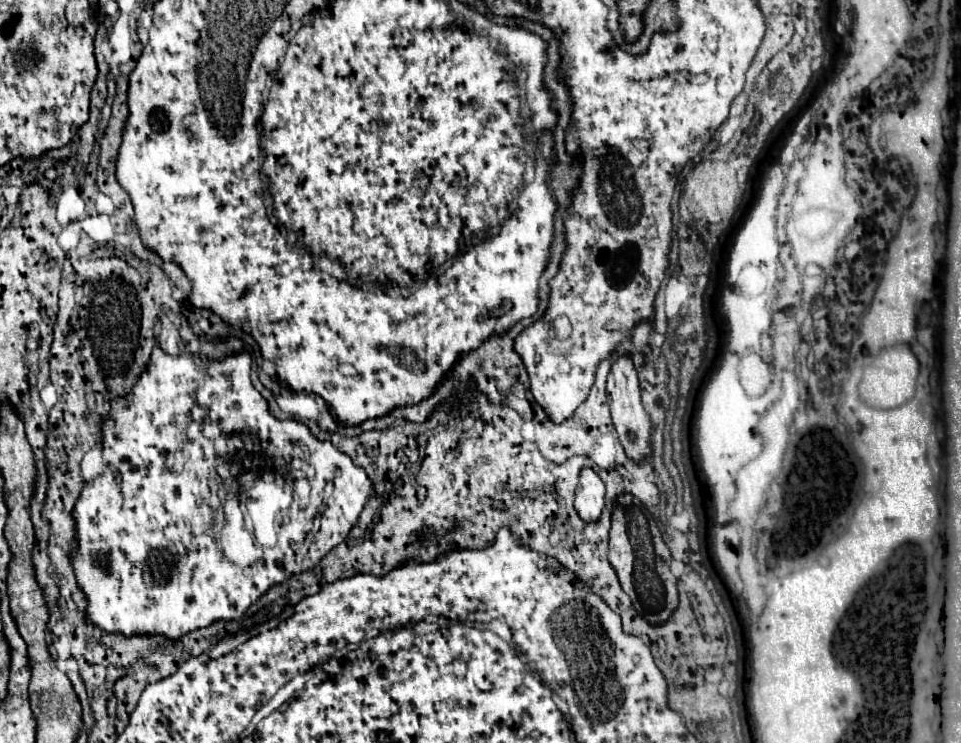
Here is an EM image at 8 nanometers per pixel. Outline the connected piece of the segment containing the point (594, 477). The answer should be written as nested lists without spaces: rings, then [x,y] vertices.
[[[583,467],[579,473],[579,483],[575,489],[575,509],[583,521],[597,521],[601,511],[603,511],[603,501],[605,497],[605,485],[599,479],[599,475]]]

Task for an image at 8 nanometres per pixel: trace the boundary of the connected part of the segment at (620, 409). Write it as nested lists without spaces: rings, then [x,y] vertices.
[[[621,355],[613,365],[611,365],[611,373],[607,375],[607,399],[609,399],[609,407],[611,407],[611,417],[613,417],[613,425],[617,429],[619,441],[625,447],[627,455],[633,461],[641,461],[649,455],[651,447],[649,447],[649,435],[651,435],[651,421],[649,415],[645,413],[643,405],[641,405],[641,391],[639,391],[639,381],[637,381],[637,371],[633,367],[633,361],[629,355]]]

